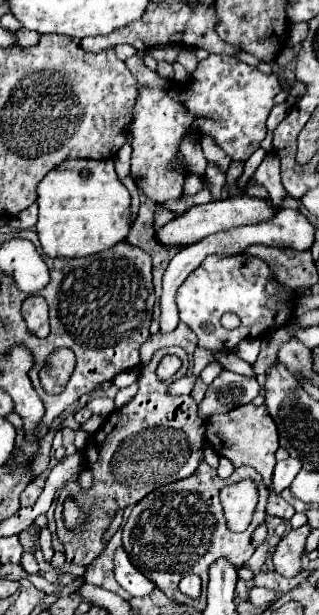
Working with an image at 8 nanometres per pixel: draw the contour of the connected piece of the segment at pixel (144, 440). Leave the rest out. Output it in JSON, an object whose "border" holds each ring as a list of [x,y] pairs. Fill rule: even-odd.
{"border":[[[172,346],[158,350],[148,366],[140,370],[138,376],[138,392],[136,396],[122,406],[120,410],[112,412],[106,424],[94,432],[84,448],[86,456],[86,470],[92,472],[92,486],[88,492],[83,492],[80,482],[68,482],[57,492],[55,505],[56,534],[64,545],[66,560],[74,564],[88,566],[98,554],[104,550],[104,534],[112,522],[112,516],[128,506],[138,504],[150,490],[170,484],[180,478],[188,478],[202,460],[202,442],[204,432],[202,418],[198,416],[198,404],[190,396],[168,396],[166,382],[156,375],[160,360],[166,354],[178,354],[182,358],[182,368],[170,378],[178,380],[186,374],[188,356],[182,348]],[[66,496],[78,500],[82,508],[88,512],[88,522],[84,524],[80,533],[68,531],[64,525],[62,512]]]}

